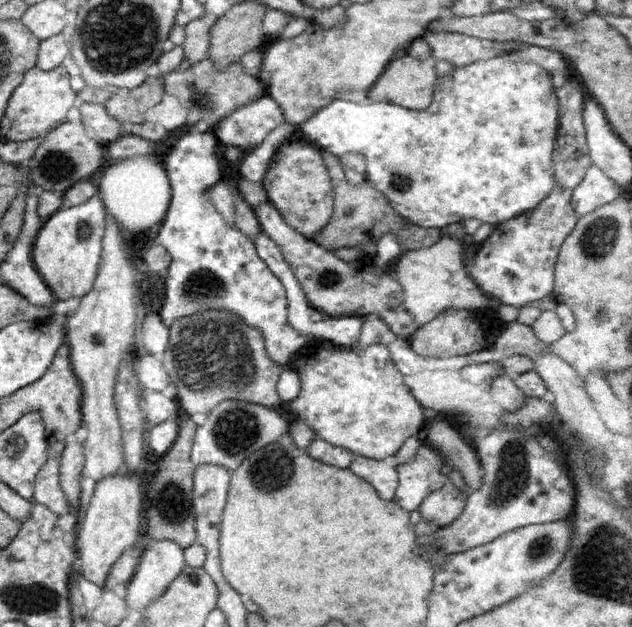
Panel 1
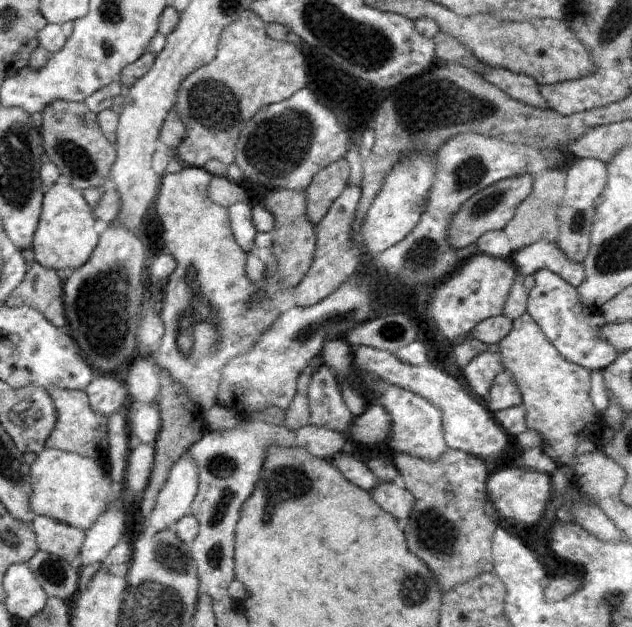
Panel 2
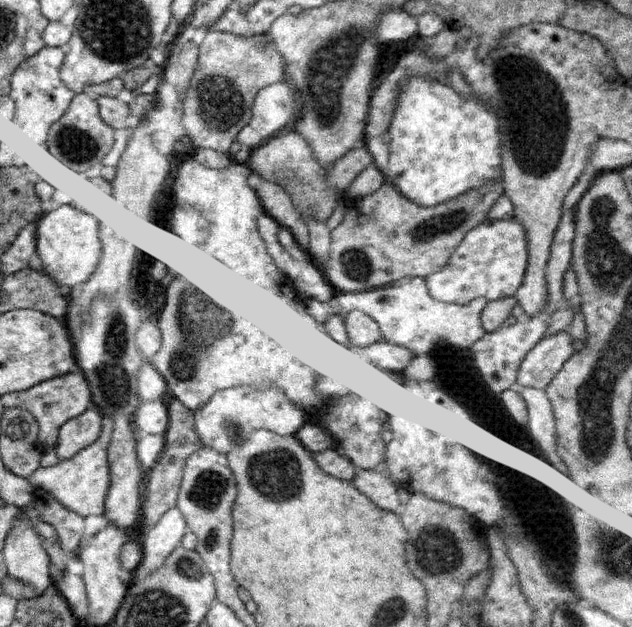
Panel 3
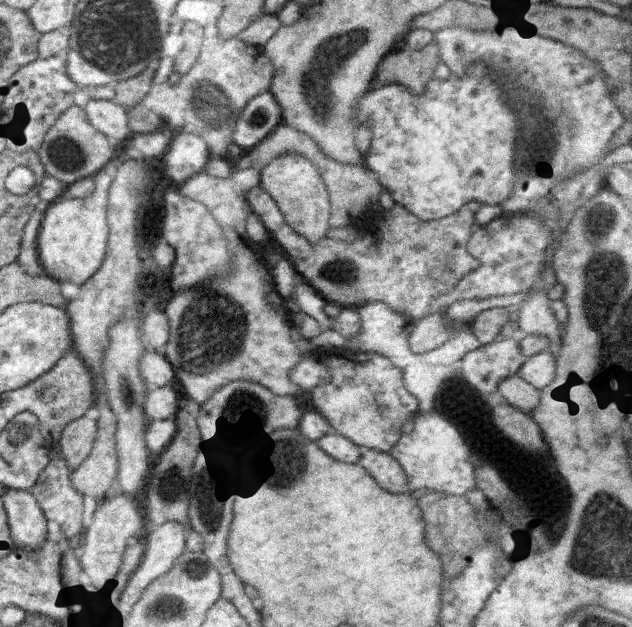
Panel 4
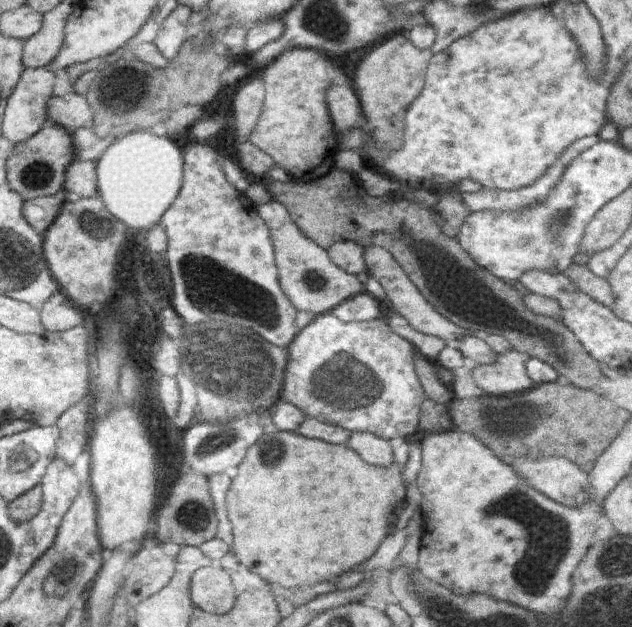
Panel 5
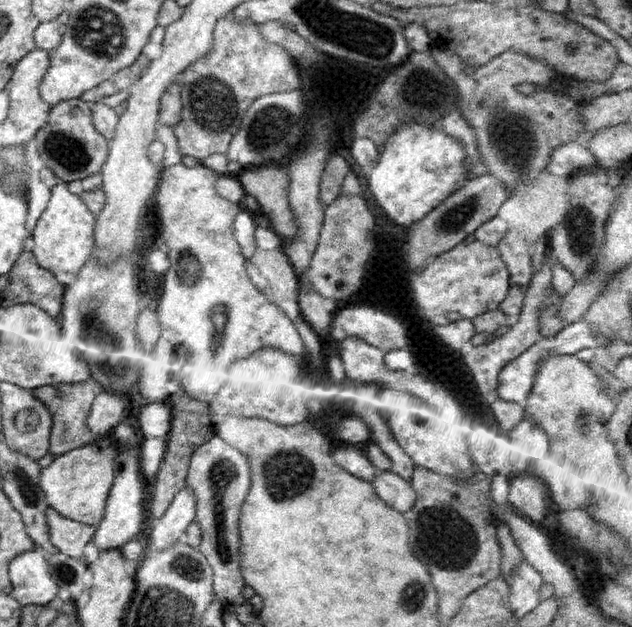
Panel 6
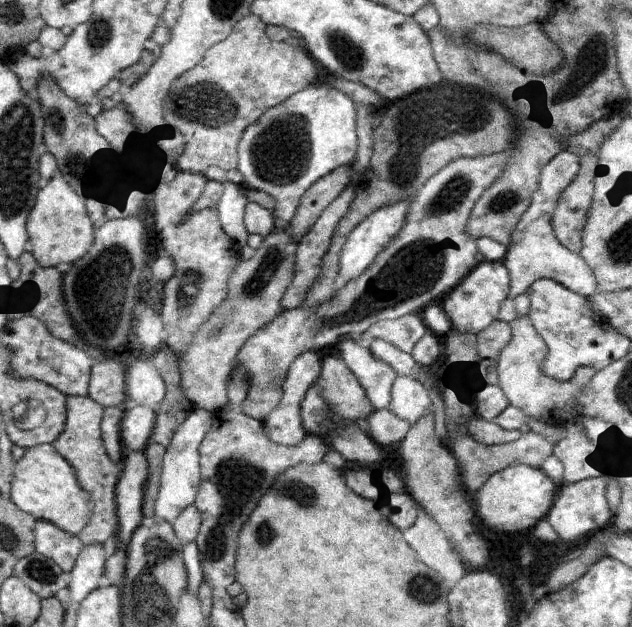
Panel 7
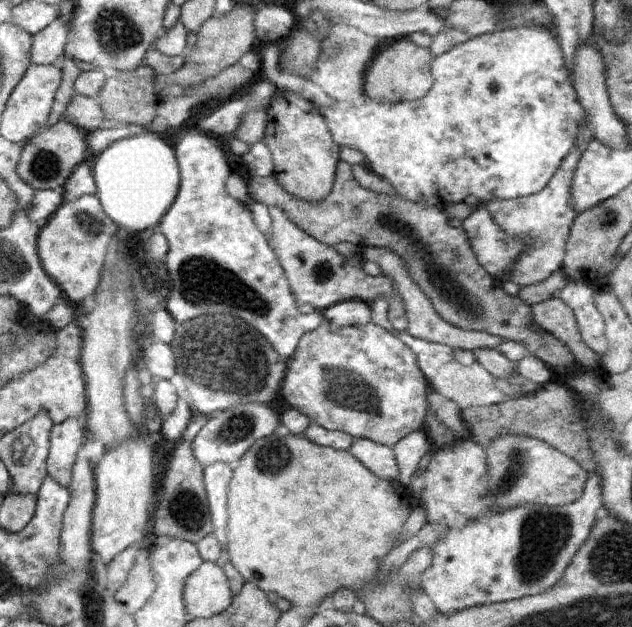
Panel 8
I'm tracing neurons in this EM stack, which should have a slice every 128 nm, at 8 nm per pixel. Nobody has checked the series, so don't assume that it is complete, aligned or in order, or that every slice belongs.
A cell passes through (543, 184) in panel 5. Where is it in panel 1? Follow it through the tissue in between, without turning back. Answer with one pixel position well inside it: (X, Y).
(516, 266)

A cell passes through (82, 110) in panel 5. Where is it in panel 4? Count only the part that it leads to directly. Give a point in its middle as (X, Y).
(109, 118)

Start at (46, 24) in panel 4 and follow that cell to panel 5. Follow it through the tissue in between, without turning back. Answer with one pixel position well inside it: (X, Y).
(22, 24)

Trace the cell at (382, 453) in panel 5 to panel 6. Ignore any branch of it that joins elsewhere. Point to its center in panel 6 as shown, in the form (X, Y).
(391, 489)

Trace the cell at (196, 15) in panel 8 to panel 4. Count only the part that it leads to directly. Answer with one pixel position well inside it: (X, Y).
(193, 34)

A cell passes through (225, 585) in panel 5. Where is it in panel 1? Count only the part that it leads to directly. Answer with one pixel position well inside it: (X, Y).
(182, 613)

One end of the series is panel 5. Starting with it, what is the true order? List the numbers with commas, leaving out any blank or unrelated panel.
5, 8, 1, 4, 3, 6, 2, 7

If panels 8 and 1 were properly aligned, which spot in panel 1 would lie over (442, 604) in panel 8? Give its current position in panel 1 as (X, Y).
(435, 617)

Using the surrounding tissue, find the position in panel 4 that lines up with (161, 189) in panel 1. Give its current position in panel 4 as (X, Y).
(162, 181)

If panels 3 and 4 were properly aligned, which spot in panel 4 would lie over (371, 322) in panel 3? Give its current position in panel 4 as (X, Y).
(364, 334)

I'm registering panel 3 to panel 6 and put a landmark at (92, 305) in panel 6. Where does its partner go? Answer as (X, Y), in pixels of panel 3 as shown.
(92, 314)

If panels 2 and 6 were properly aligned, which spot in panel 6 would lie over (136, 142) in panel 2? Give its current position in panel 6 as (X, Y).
(131, 140)

